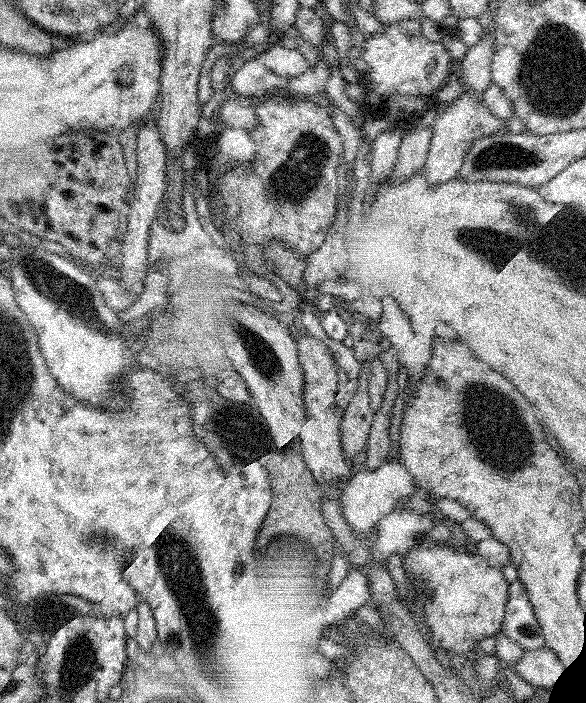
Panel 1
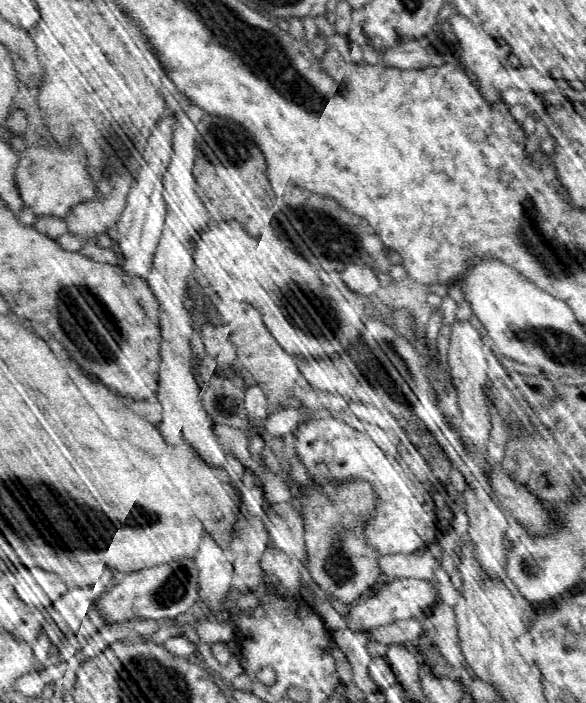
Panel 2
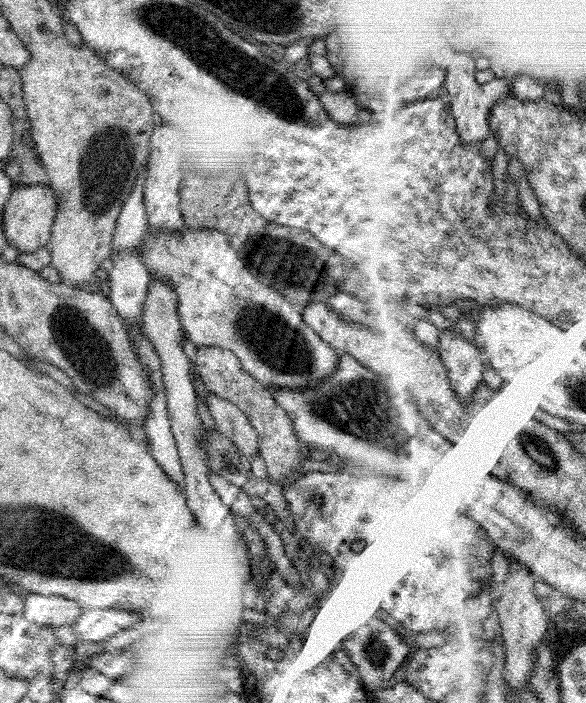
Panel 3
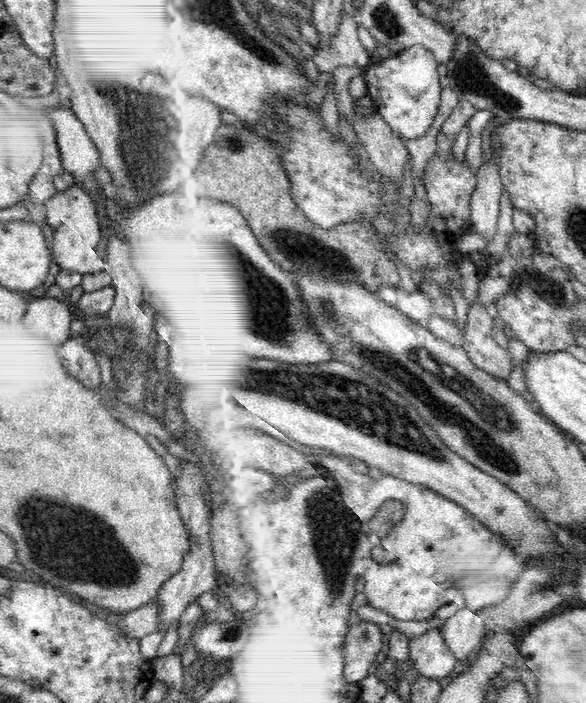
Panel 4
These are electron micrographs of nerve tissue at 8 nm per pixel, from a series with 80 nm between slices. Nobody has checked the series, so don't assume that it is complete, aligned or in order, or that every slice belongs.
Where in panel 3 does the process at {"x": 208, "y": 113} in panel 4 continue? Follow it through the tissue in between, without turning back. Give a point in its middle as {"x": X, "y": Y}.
{"x": 161, "y": 198}

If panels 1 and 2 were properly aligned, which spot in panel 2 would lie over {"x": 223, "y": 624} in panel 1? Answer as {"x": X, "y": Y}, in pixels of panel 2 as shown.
{"x": 253, "y": 81}

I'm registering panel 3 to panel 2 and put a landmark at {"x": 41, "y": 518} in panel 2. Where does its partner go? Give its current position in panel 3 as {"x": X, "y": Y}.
{"x": 43, "y": 549}

